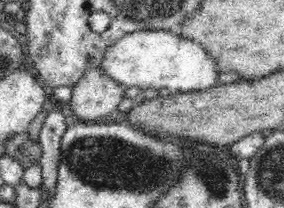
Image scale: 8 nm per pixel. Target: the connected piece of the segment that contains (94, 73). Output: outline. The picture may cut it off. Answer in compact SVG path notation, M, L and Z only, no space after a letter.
M99 67L89 69L75 82L67 106L81 123L100 122L121 104L123 89Z

